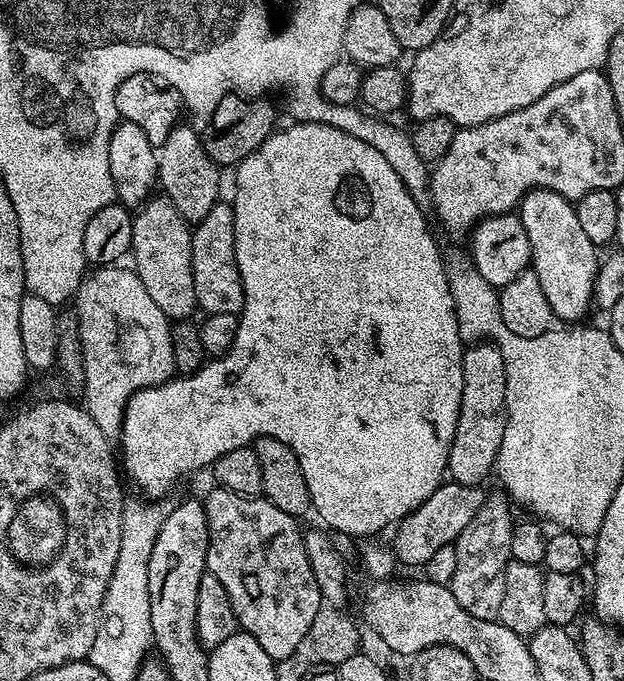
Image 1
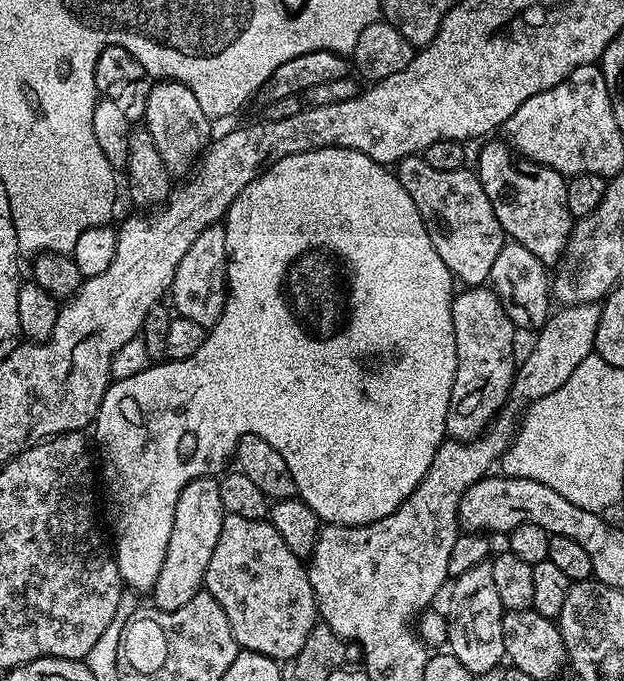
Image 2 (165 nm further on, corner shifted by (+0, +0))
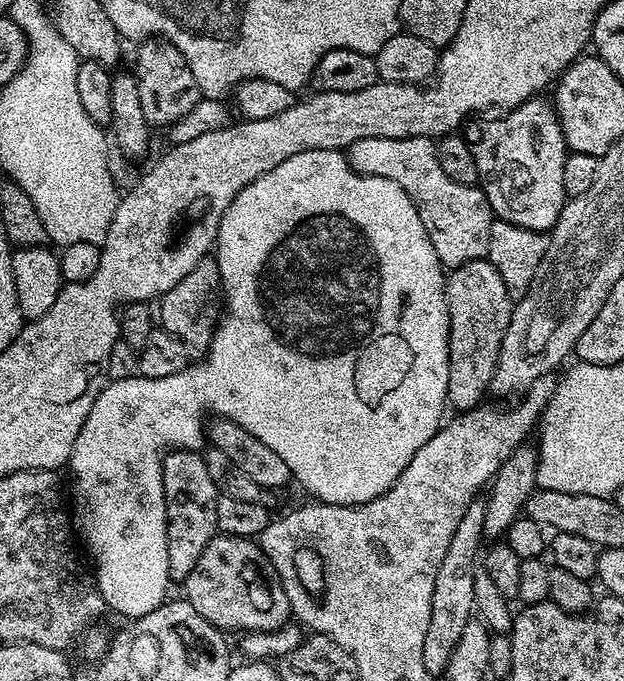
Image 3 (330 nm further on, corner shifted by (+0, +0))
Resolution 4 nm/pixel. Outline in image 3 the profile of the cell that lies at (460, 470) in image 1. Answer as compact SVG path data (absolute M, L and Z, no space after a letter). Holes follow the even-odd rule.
M486 258L471 260L460 265L447 277L448 294L448 349L450 350L450 382L448 383L448 404L456 407L457 413L463 414L485 403L484 395L489 395L492 379L498 366L498 358L502 350L502 338L508 329L512 317L514 298L506 290L506 282L498 278L498 270Z

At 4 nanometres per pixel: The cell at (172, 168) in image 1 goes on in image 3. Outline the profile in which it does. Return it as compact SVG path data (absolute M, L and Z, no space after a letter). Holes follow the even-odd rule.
M149 38L139 45L134 75L138 82L138 99L142 102L142 114L153 128L167 129L193 110L202 99L202 93L186 58L173 44L163 38Z

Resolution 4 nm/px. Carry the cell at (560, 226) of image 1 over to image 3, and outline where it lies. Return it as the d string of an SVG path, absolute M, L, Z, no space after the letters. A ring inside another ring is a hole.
M544 98L527 100L511 112L505 112L495 118L469 119L463 125L462 132L474 154L474 163L478 165L479 187L484 189L493 213L499 219L522 226L526 230L547 233L555 228L566 203L562 186L562 166L570 154L570 149L564 143L555 107L549 101L547 104L540 99Z

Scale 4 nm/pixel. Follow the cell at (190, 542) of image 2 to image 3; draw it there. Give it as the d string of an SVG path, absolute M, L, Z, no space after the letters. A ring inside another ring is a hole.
M173 450L164 458L162 486L168 515L168 579L173 585L183 585L184 579L198 566L202 550L218 535L216 498L218 485L210 478L206 462L199 451Z

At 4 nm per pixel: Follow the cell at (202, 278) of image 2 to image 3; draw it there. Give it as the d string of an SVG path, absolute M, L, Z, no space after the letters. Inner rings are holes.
M215 255L203 256L198 266L194 266L178 286L171 288L159 304L158 320L164 329L177 336L193 353L207 353L222 315L222 285Z

